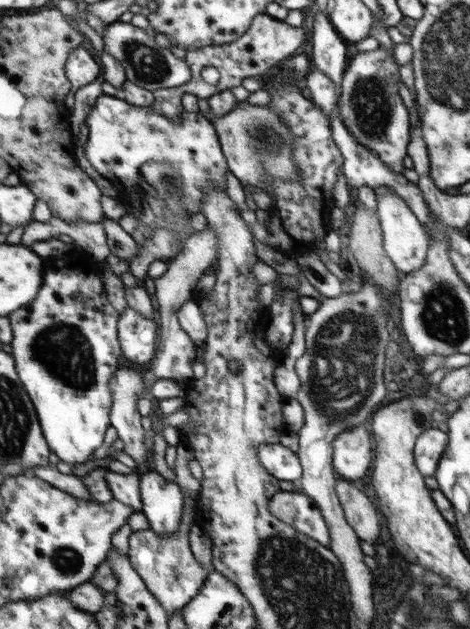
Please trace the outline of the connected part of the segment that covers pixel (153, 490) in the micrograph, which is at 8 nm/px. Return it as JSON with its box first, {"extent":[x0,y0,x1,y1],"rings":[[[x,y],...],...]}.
{"extent":[138,471,183,539],"rings":[[[143,471],[138,474],[139,477],[139,497],[140,507],[142,515],[146,517],[149,522],[148,525],[150,531],[156,535],[160,535],[166,539],[168,535],[176,533],[178,531],[178,525],[180,525],[180,518],[183,511],[183,497],[178,489],[178,485],[174,482],[169,483],[165,481],[155,471]]]}

